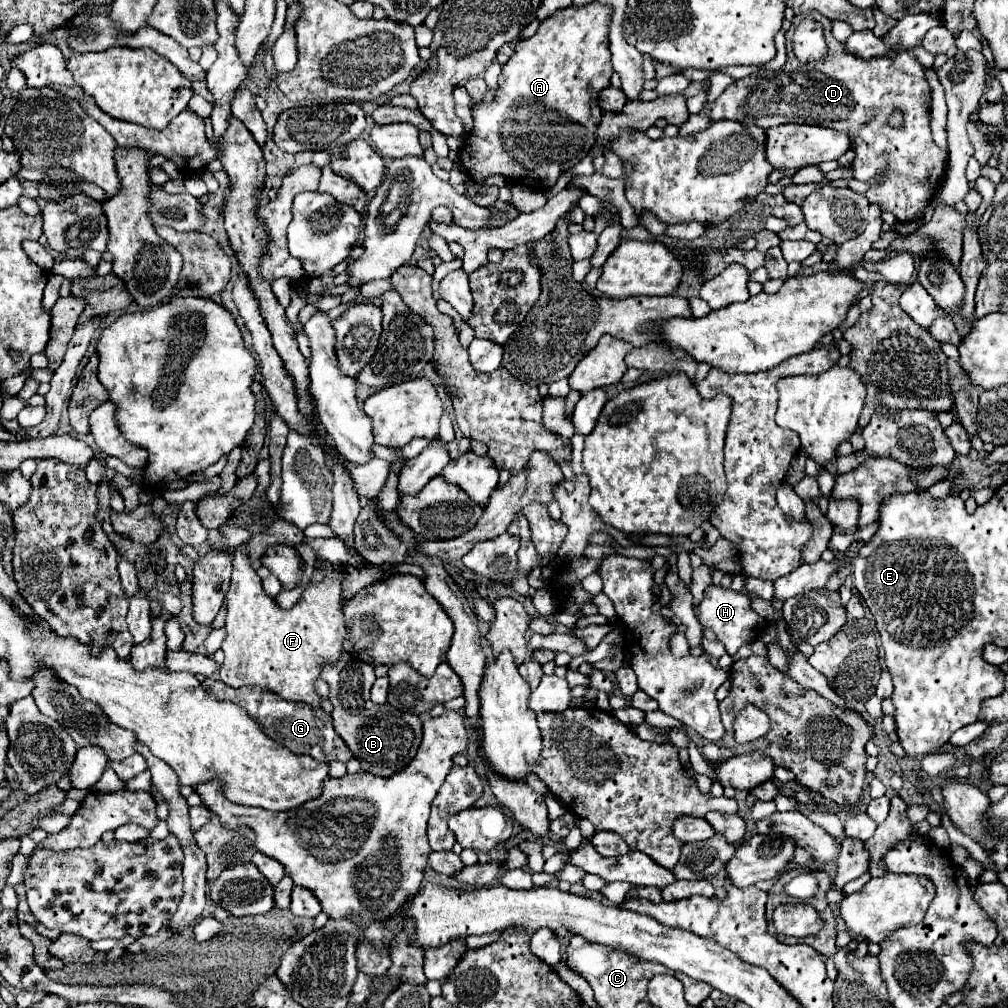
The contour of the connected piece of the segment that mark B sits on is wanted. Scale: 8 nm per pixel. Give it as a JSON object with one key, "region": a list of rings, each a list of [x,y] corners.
{"region":[[[343,652],[341,660],[333,666],[327,666],[321,672],[321,678],[329,684],[331,694],[329,700],[333,702],[333,726],[335,732],[345,740],[353,756],[361,762],[365,772],[375,776],[389,778],[391,774],[401,772],[417,754],[421,744],[421,720],[411,712],[399,712],[389,704],[375,706],[369,698],[369,690],[375,682],[373,666],[351,658],[351,654]]]}

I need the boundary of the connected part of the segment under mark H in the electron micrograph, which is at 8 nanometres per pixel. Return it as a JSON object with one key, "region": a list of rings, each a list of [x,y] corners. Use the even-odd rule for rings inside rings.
{"region":[[[711,584],[705,590],[705,598],[699,604],[699,622],[703,624],[703,628],[711,628],[717,636],[717,640],[725,646],[729,656],[735,656],[735,652],[749,642],[755,642],[761,638],[765,624],[763,618],[751,608],[751,600],[745,594],[733,592],[731,588],[723,588],[723,586],[715,586]]]}

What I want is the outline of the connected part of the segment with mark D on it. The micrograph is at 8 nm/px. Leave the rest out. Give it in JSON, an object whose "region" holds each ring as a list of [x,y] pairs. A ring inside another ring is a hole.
{"region":[[[813,10],[791,20],[791,28],[787,32],[787,62],[783,72],[755,70],[753,74],[737,80],[737,84],[729,86],[715,102],[705,102],[699,114],[689,116],[689,120],[679,126],[679,136],[703,132],[719,120],[757,124],[763,130],[779,124],[815,124],[841,130],[853,142],[853,178],[871,182],[881,176],[881,180],[869,188],[867,200],[871,204],[879,204],[881,210],[891,212],[897,222],[907,224],[921,218],[923,210],[935,198],[935,194],[931,196],[931,190],[937,192],[945,180],[947,150],[933,142],[929,130],[929,110],[931,88],[923,66],[911,52],[871,60],[843,54],[841,42],[831,36],[831,20]],[[805,18],[823,24],[823,36],[829,52],[819,62],[799,62],[797,56],[791,54],[793,30]],[[895,110],[901,110],[905,116],[905,122],[899,128],[891,126],[887,120]]]}

